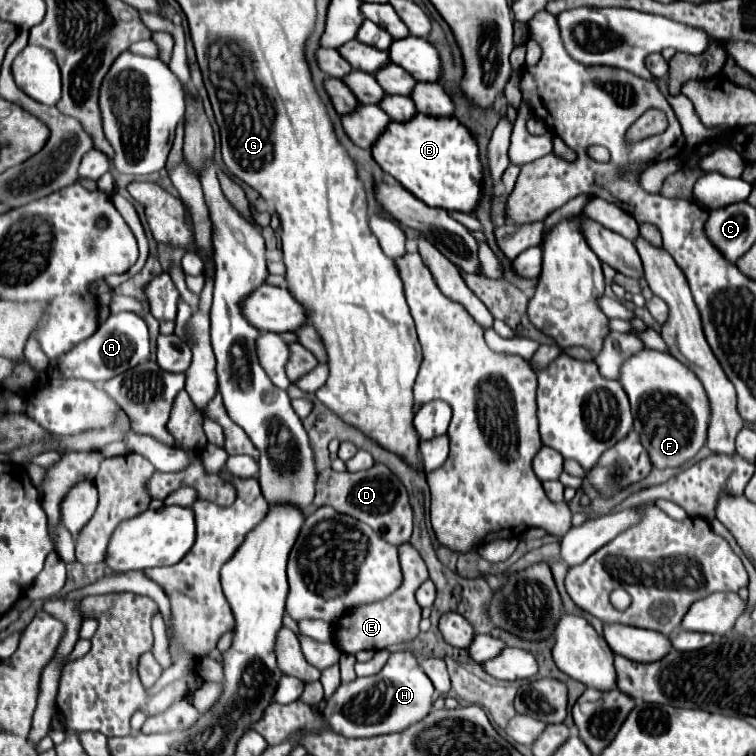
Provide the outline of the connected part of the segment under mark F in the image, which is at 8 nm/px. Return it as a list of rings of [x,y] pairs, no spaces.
[[[641,350],[621,366],[619,382],[631,400],[633,430],[639,434],[653,468],[681,468],[697,456],[707,442],[709,398],[685,364],[665,352]]]

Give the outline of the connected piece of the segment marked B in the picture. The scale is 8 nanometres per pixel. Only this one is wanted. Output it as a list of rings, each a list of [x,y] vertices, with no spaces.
[[[417,114],[407,124],[391,124],[375,140],[375,162],[405,186],[415,198],[427,206],[445,208],[447,212],[471,212],[481,196],[481,162],[479,150],[469,130],[457,118],[435,118]]]

